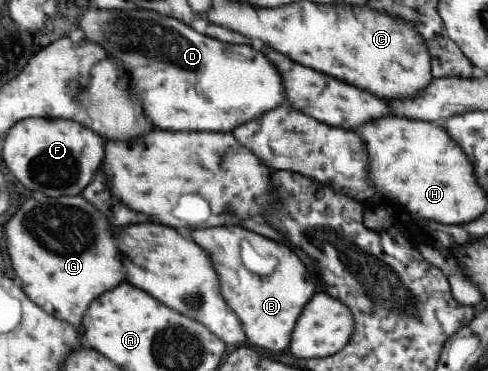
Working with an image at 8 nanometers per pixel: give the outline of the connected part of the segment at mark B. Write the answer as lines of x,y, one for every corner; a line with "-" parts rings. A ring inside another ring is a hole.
241,225
194,229
190,231
190,237
198,247
202,247
202,251
211,261
211,266
220,280
220,296
242,324
245,341
258,347
262,345
263,349
272,351
284,349
289,344
294,324
304,305
319,290
315,276
307,271
306,266
288,246
246,230
-
244,240
260,255
273,255
276,258
272,273
256,275
244,267
240,257
240,242

